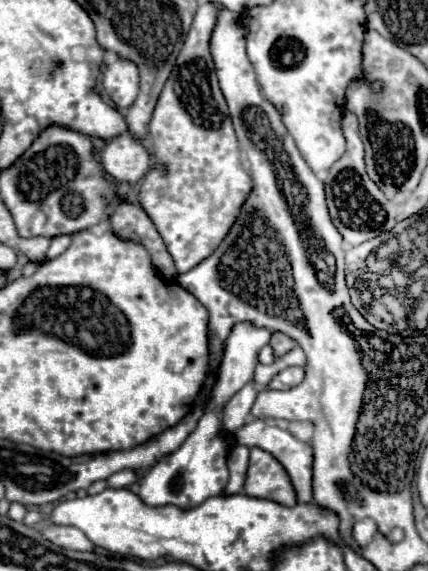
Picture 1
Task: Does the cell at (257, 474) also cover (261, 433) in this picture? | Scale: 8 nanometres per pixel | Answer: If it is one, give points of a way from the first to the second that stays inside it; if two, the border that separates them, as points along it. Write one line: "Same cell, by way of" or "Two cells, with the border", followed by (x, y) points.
Two cells, with the border (250, 449), (254, 447), (262, 448), (269, 452), (269, 454), (273, 454), (281, 462), (287, 474), (291, 477), (298, 503)

